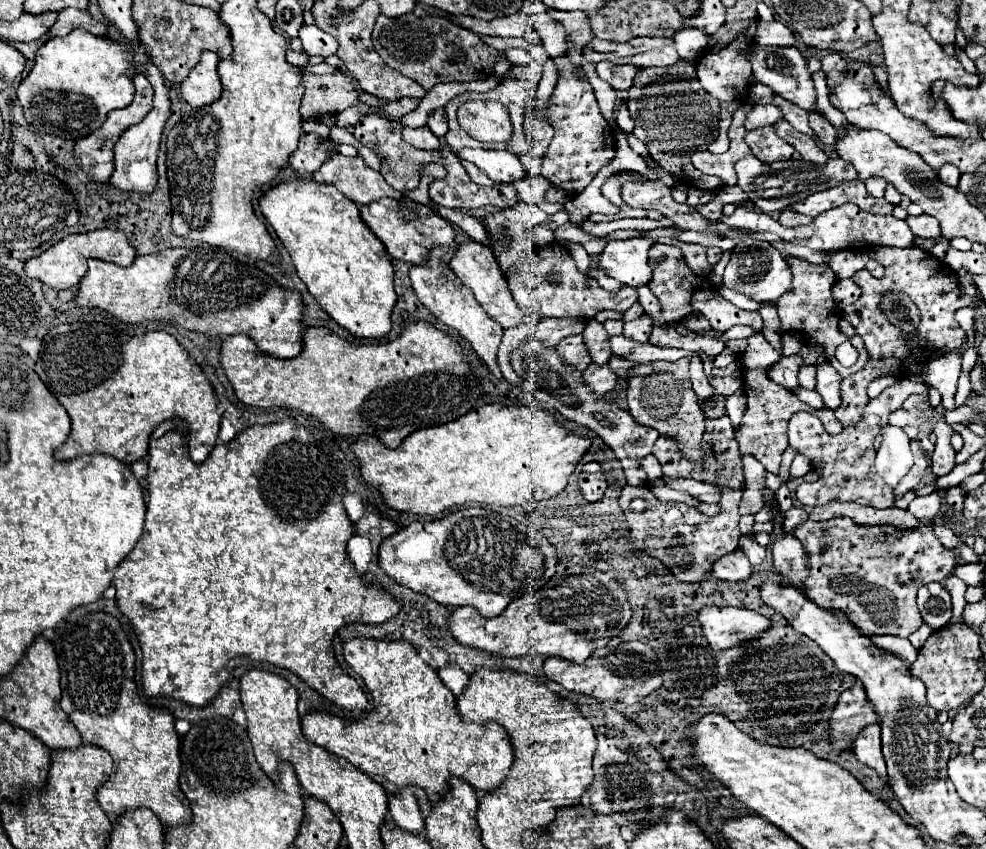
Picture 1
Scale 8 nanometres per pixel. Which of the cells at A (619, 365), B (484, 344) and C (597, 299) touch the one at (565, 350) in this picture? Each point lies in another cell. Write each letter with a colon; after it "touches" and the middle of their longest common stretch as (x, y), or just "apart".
A: apart
B: apart
C: apart

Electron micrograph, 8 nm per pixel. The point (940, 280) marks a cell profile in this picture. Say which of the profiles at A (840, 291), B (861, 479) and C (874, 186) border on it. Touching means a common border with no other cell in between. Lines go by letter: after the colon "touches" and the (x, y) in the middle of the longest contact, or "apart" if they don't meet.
A: touches (858, 297)
B: touches (861, 416)
C: apart

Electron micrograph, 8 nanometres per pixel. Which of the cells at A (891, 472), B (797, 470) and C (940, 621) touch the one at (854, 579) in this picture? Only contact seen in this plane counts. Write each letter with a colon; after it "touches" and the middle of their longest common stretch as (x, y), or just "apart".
A: apart
B: apart
C: touches (916, 598)

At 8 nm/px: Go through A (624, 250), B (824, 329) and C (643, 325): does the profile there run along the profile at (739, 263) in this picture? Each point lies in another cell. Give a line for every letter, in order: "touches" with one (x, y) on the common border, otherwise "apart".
A: apart
B: touches (790, 279)
C: apart

